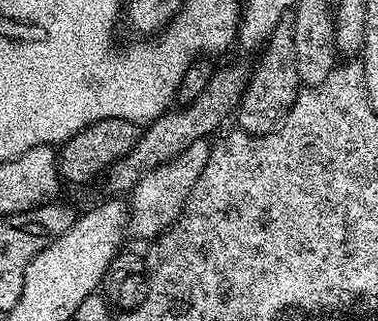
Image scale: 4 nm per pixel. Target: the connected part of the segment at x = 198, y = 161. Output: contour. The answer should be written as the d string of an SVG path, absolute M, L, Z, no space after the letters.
M209 139L192 142L184 154L156 166L156 170L148 170L148 174L136 182L128 193L128 232L131 237L134 235L138 240L149 242L173 226L188 202L188 194L192 194L196 186L196 178L200 178L204 166L208 166L211 147Z

